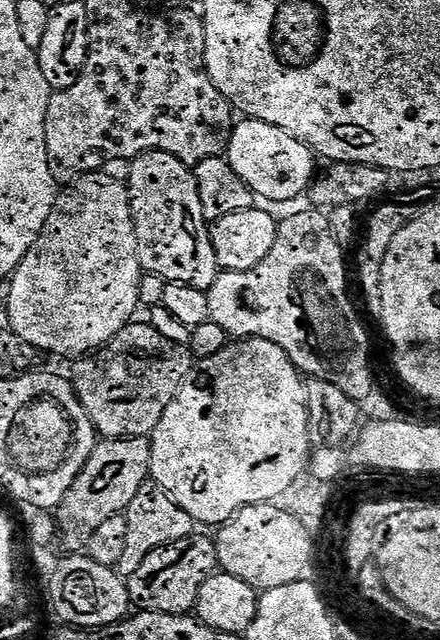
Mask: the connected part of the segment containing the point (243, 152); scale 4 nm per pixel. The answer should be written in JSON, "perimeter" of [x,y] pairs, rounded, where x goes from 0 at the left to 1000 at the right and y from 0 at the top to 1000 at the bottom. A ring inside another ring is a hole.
{"perimeter":[[[552,184],[527,198],[525,217],[516,220],[511,248],[557,291],[570,294],[593,314],[627,313],[643,319],[650,313],[670,313],[695,302],[707,283],[720,273],[720,245],[698,225],[686,225],[666,209],[620,197],[611,191],[593,191]]]}

